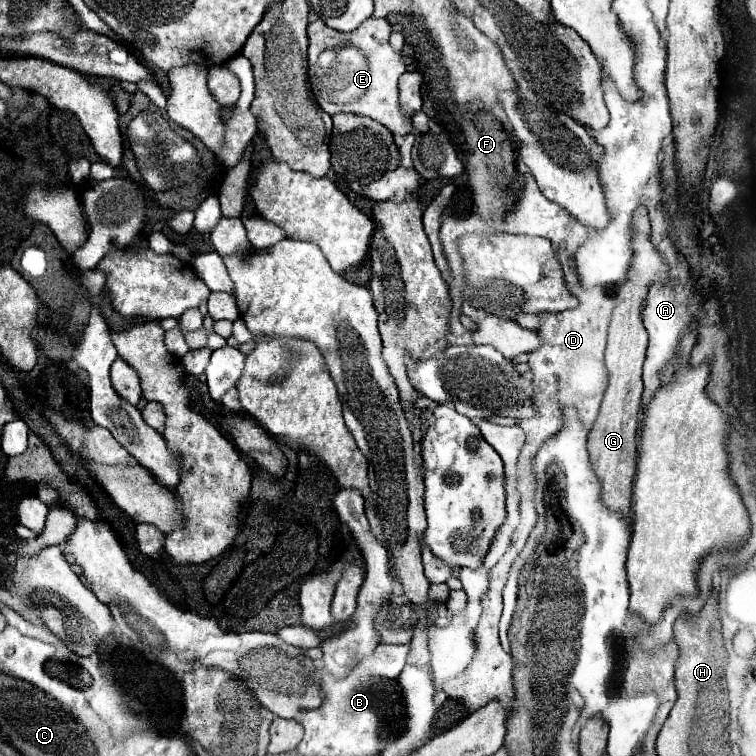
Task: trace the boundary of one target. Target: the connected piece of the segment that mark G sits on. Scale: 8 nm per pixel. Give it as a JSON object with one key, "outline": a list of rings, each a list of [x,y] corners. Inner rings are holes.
{"outline":[[[641,207],[635,213],[635,227],[637,237],[633,241],[635,259],[629,271],[627,281],[619,289],[619,303],[613,311],[613,319],[609,325],[609,341],[605,351],[605,363],[609,371],[609,387],[603,395],[603,403],[599,415],[589,433],[589,455],[597,477],[603,483],[603,501],[609,509],[623,511],[625,517],[631,517],[631,487],[635,475],[635,459],[637,459],[637,423],[639,423],[639,407],[641,407],[641,365],[645,361],[647,349],[647,331],[641,321],[641,301],[647,295],[647,287],[653,281],[667,279],[667,265],[655,253],[653,245],[649,243],[649,217],[647,211]]]}

